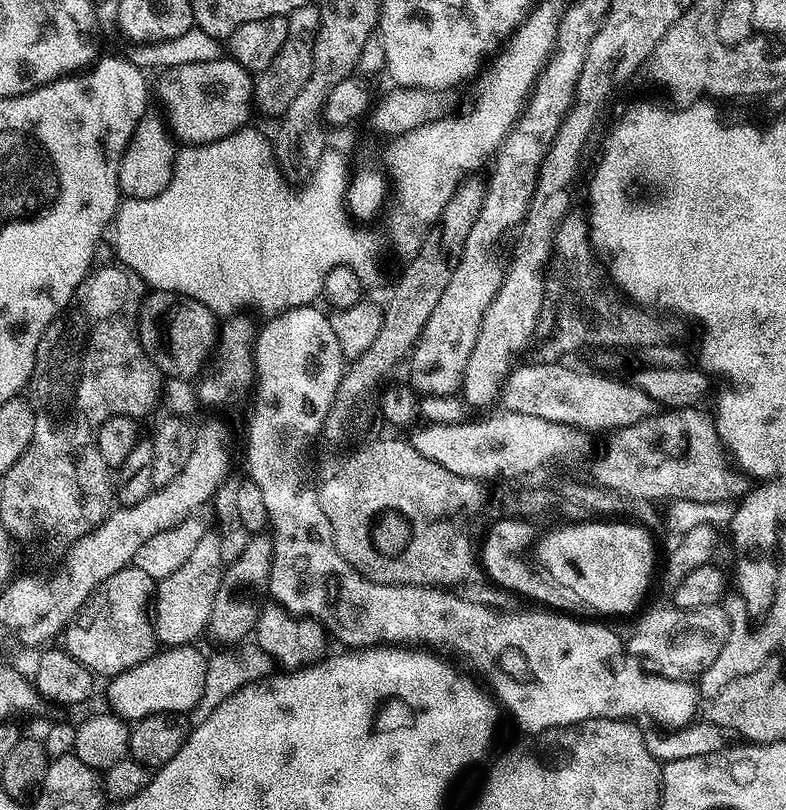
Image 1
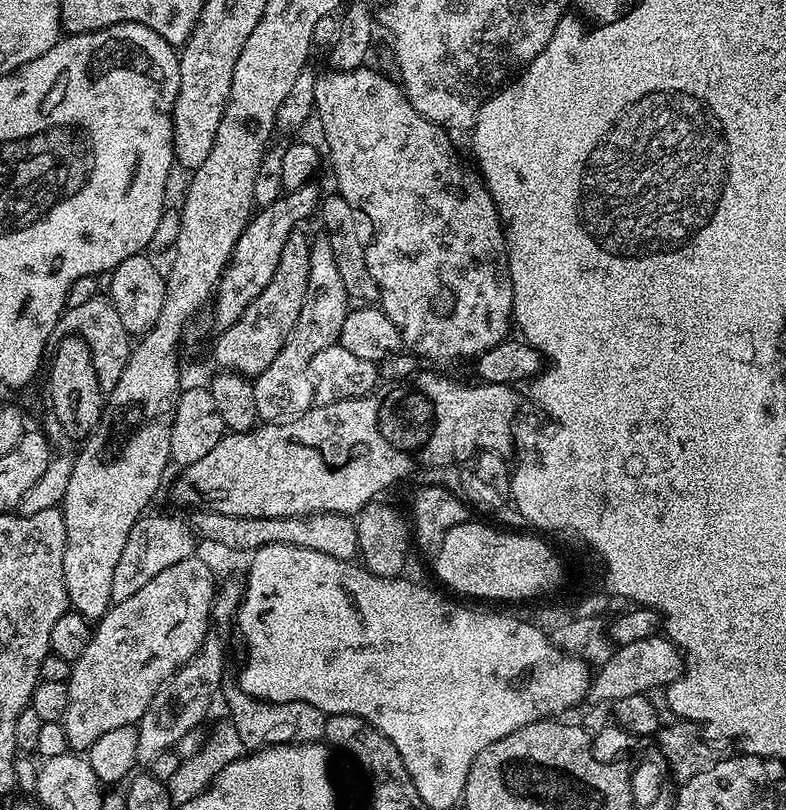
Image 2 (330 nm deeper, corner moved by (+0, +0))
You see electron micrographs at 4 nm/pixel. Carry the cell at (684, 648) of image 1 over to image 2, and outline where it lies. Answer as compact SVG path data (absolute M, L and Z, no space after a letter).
M661 634L642 638L642 642L621 644L613 651L605 664L599 665L600 672L591 677L590 696L596 702L611 702L618 698L630 698L647 694L652 688L667 689L684 670L684 658L675 642Z

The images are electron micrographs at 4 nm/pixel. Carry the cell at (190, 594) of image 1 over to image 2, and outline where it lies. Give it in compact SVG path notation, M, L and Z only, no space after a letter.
M193 554L190 558L182 558L182 562L174 562L174 566L162 570L162 574L150 578L150 582L146 582L146 586L142 586L142 590L137 590L132 597L126 598L117 604L112 604L111 607L109 607L105 615L101 617L95 625L86 650L82 650L82 654L71 665L71 675L66 681L68 686L68 705L66 706L66 714L64 715L62 723L66 730L69 749L87 750L90 746L94 746L94 742L98 742L98 738L102 738L102 734L107 734L109 730L118 730L118 726L139 725L141 718L146 714L146 710L154 698L154 694L158 694L158 690L163 684L200 649L205 637L210 634L212 600L216 597L217 587L218 579L216 580L215 574L212 573L211 566L208 565L206 561L199 560L199 555Z

